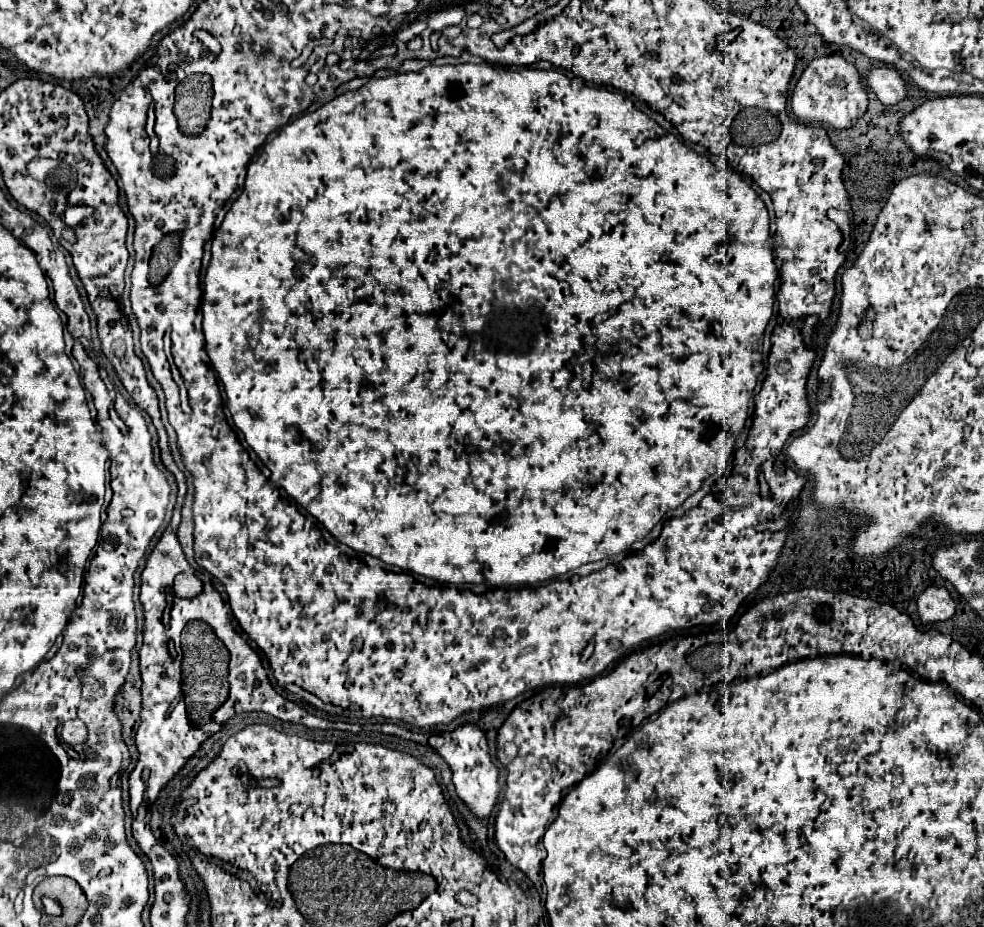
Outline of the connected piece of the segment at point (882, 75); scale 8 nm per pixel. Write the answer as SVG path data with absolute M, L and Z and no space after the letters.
M873 67L865 75L869 89L885 105L895 105L905 99L905 83L893 67Z

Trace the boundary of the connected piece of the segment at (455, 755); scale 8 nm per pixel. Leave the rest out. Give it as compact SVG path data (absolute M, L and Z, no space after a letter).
M465 723L449 733L443 733L439 755L449 763L453 771L453 783L455 783L457 795L469 805L469 809L477 817L487 817L499 799L501 785L499 785L499 771L491 759L483 729L475 723Z

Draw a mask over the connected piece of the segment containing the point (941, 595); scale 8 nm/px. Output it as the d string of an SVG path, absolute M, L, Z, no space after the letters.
M927 587L917 599L917 611L923 623L945 621L955 613L955 603L945 587Z

